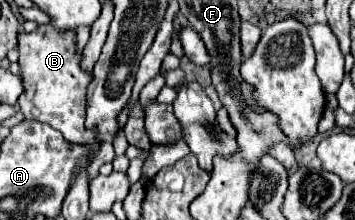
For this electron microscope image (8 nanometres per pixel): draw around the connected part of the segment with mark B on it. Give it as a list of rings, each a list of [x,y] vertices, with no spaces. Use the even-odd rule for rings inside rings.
[[[40,24],[34,32],[18,32],[18,52],[20,52],[20,76],[24,92],[18,98],[20,112],[30,118],[52,126],[62,132],[66,142],[88,144],[90,132],[86,132],[86,84],[90,84],[90,74],[80,68],[80,54],[76,54],[76,36],[66,40],[58,36],[48,24]]]

